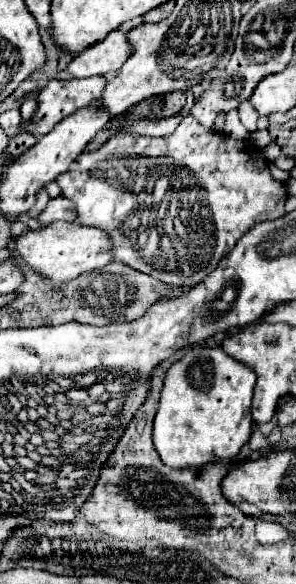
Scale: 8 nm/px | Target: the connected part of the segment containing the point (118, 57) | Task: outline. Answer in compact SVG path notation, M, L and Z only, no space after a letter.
M113 30L103 42L93 44L85 48L81 54L77 54L65 66L65 74L69 74L71 78L89 78L97 74L115 72L123 66L129 54L131 50L127 46L125 34L119 30Z

